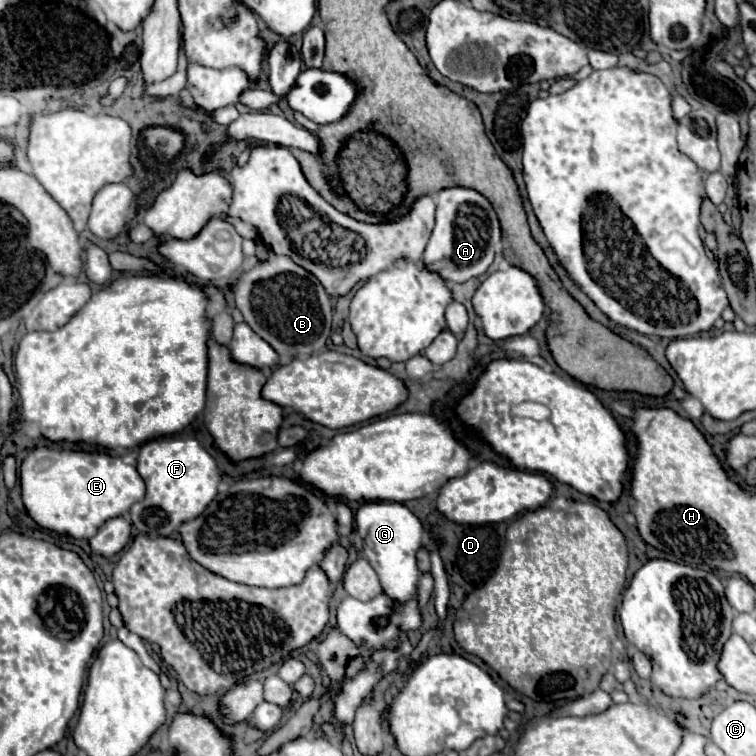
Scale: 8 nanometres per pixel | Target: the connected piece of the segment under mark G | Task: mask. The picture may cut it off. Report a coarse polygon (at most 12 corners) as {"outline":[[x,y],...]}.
{"outline":[[402,503],[356,511],[384,593],[412,599],[424,527]]}

